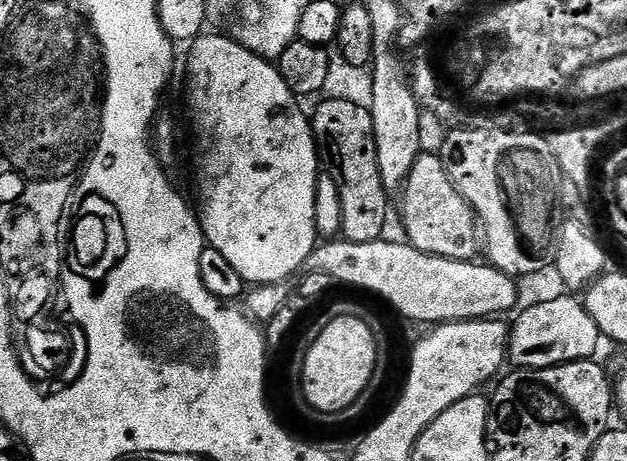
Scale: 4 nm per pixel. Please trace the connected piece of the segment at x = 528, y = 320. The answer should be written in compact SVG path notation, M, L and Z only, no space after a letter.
M574 295L555 296L540 304L531 304L509 328L509 360L516 369L548 368L574 360L589 360L596 355L601 333L597 322L586 307L574 300Z

